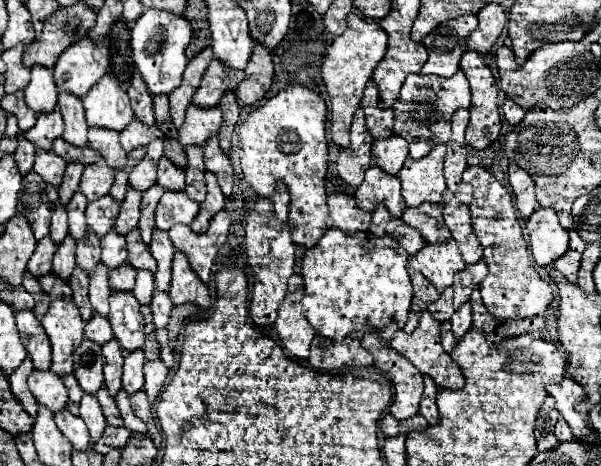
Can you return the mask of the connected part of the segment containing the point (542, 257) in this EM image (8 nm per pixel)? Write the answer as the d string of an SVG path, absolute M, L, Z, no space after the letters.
M538 209L526 221L530 247L534 261L542 267L550 265L554 259L568 249L568 231L558 223L554 209Z

